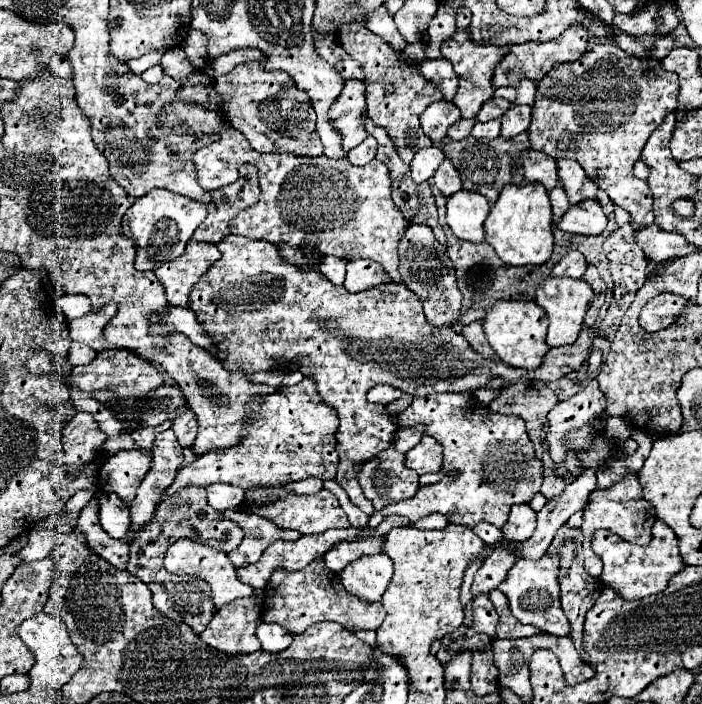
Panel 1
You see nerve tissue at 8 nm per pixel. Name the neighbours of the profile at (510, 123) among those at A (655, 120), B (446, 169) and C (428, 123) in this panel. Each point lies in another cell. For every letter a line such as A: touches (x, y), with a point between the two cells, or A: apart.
A: touches (530, 119)
B: apart
C: apart

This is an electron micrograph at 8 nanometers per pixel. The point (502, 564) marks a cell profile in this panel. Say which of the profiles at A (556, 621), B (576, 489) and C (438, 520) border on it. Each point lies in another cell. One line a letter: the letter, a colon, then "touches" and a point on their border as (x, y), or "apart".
A: touches (507, 572)
B: touches (515, 551)
C: apart

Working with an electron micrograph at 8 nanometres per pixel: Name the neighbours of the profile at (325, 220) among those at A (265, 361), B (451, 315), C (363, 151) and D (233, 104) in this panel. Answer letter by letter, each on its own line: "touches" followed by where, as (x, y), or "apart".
A: touches (253, 238)
B: touches (398, 254)
C: touches (359, 165)
D: touches (263, 152)

